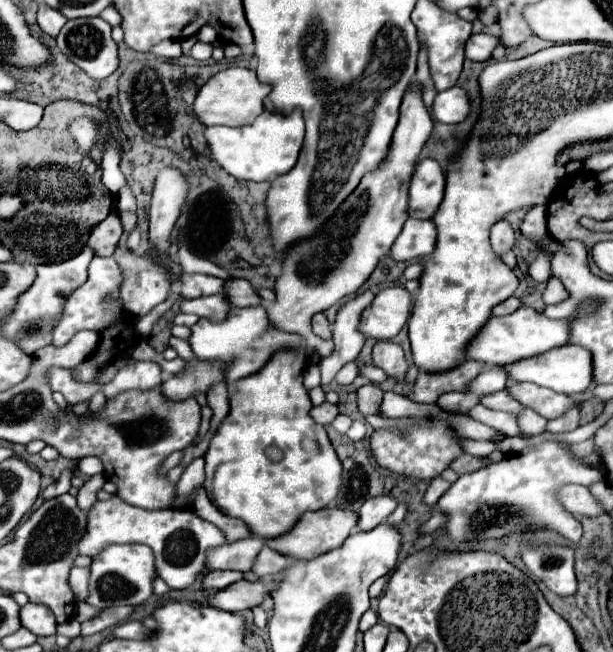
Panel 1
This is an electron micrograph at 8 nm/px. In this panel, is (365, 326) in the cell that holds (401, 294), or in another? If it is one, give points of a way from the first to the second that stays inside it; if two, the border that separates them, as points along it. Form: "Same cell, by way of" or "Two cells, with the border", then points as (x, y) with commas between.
Same cell, by way of (377, 322)

